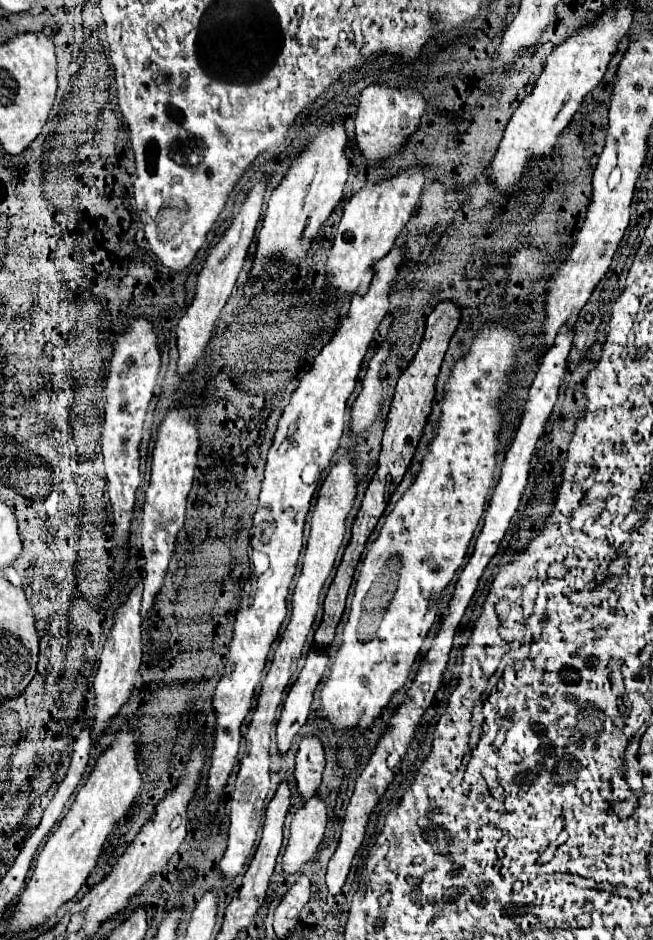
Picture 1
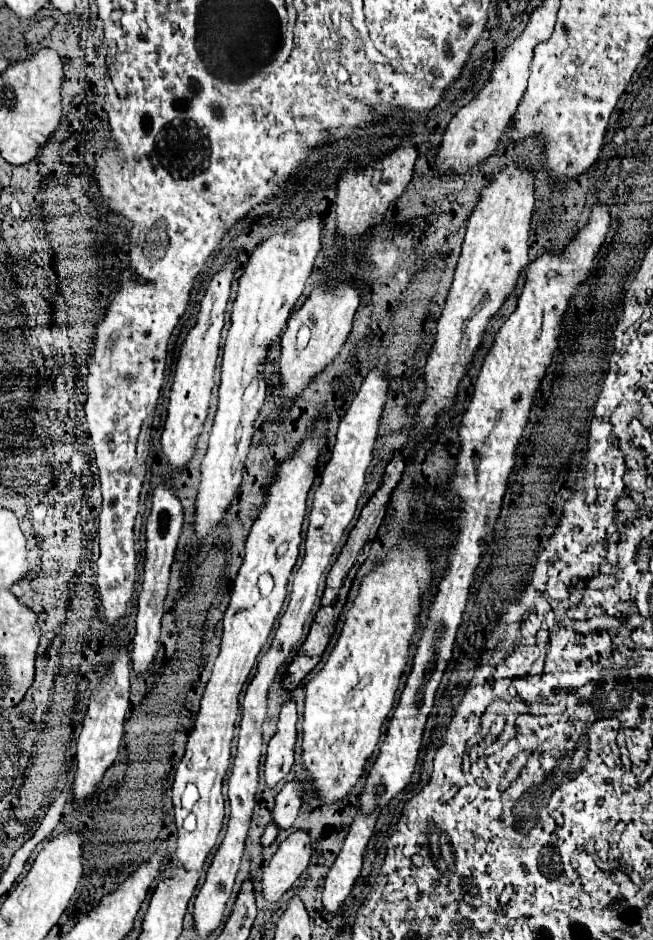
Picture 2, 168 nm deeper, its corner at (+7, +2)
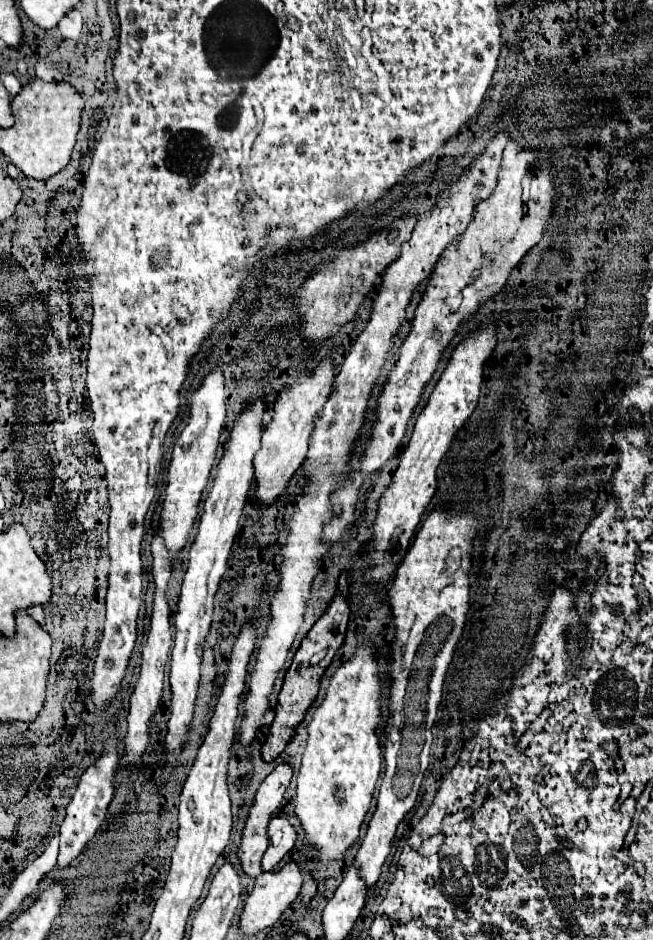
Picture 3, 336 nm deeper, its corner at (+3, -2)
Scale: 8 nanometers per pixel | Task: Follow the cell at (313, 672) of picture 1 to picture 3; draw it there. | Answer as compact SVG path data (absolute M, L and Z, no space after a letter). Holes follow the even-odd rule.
M280 764L276 766L276 770L260 784L258 792L256 792L256 798L254 798L254 804L252 808L248 810L248 816L246 816L246 826L244 826L244 832L242 832L242 840L240 840L240 846L238 846L238 858L240 858L240 864L242 864L242 870L246 876L250 878L256 878L262 868L260 868L260 860L262 860L262 854L266 852L268 848L268 836L266 836L266 830L268 830L268 822L272 818L272 814L280 808L280 802L284 798L284 792L290 784L290 778L292 778L292 768L288 764Z

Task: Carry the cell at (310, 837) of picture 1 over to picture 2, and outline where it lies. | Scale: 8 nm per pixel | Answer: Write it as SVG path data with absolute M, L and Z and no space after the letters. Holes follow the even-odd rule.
M294 830L284 842L280 842L274 858L262 874L262 890L266 900L278 902L294 880L306 870L312 856L312 840L304 830Z

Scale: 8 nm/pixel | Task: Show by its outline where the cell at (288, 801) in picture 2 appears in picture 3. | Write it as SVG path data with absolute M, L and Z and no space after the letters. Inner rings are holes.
M272 818L268 824L268 850L262 856L262 870L272 872L276 864L294 848L296 830L288 818Z

